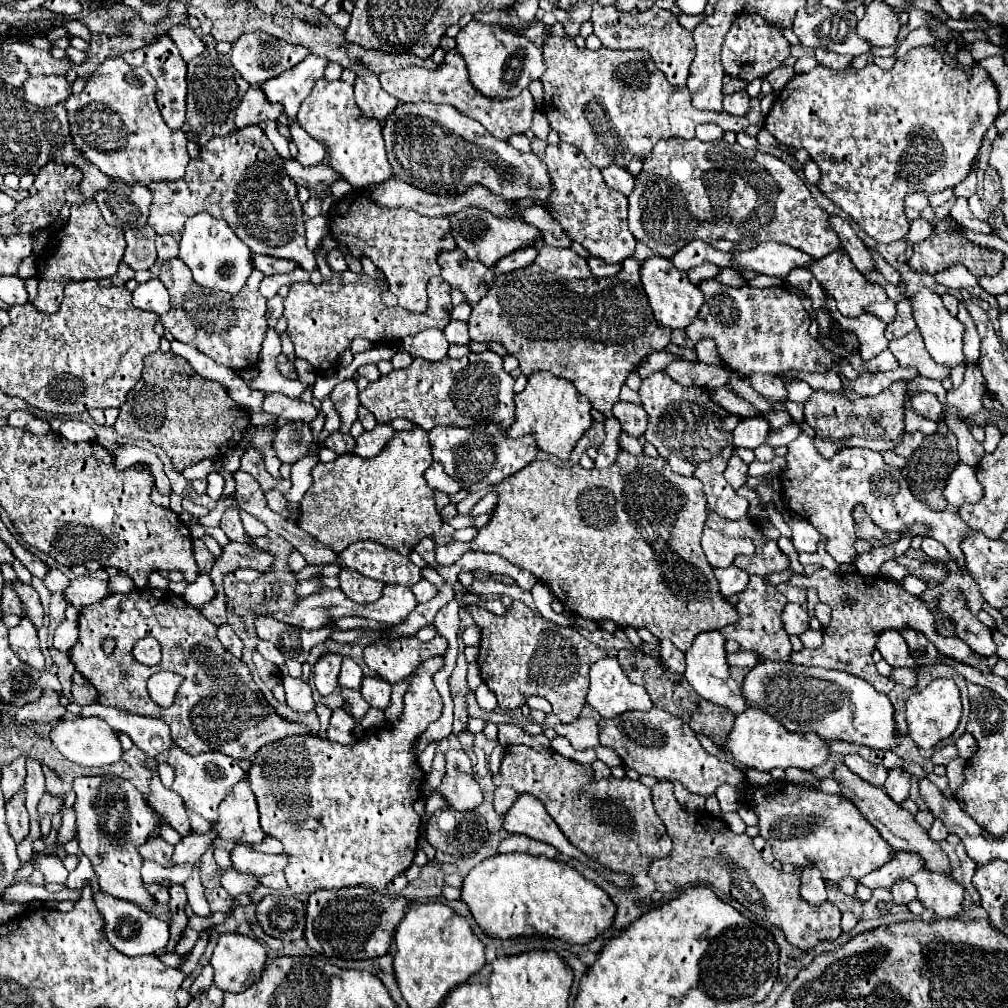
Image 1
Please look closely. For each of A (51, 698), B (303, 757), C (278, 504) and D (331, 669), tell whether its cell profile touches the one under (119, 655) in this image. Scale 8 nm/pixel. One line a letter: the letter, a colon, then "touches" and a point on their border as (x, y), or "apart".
A: apart
B: touches (277, 740)
C: apart
D: apart

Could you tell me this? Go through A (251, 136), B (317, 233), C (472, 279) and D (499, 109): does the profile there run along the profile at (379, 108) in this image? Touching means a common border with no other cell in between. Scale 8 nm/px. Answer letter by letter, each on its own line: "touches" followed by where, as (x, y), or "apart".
A: apart
B: apart
C: apart
D: touches (386, 90)

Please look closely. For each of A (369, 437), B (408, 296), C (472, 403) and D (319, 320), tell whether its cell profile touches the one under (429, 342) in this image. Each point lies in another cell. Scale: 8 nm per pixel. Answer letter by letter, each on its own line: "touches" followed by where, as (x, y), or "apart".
A: apart
B: apart
C: touches (430, 360)
D: touches (419, 332)

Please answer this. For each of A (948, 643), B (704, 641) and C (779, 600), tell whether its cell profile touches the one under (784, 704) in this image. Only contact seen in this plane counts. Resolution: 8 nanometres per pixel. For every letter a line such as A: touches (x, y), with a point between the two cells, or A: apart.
A: touches (844, 672)
B: touches (742, 696)
C: touches (775, 660)

